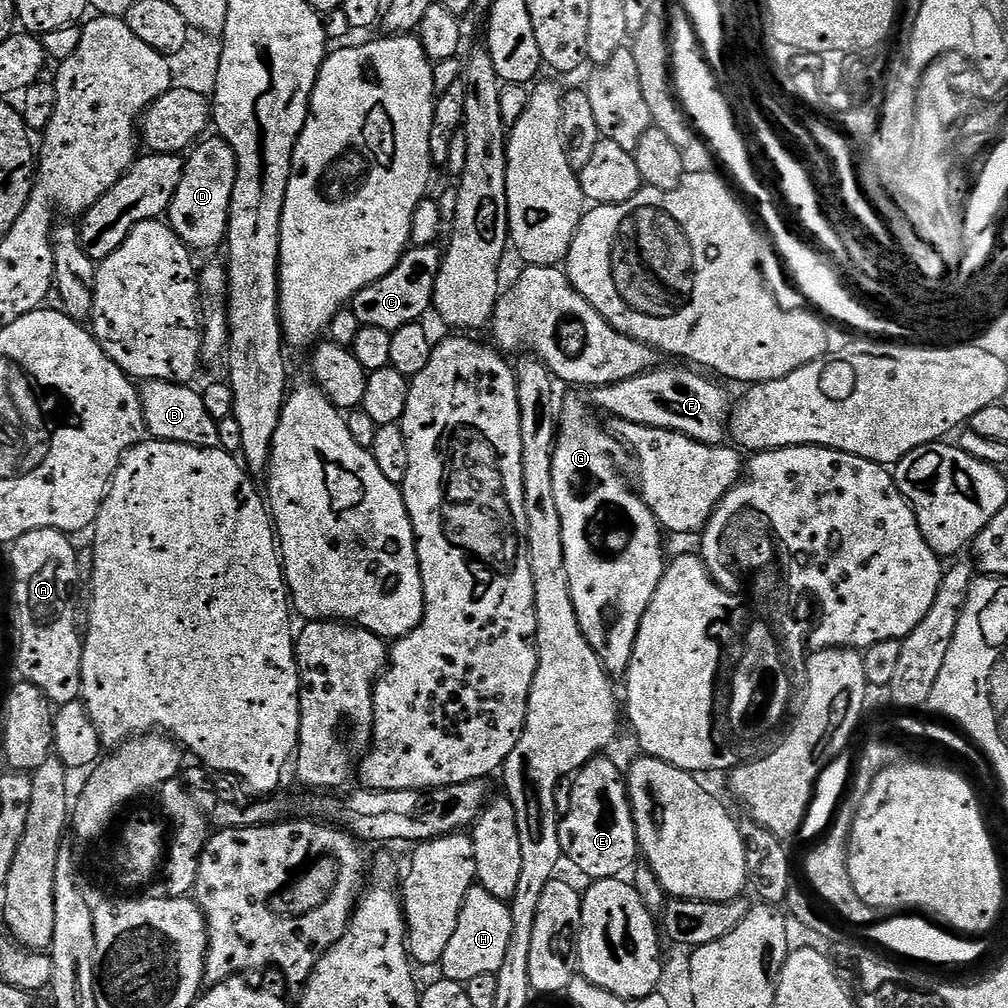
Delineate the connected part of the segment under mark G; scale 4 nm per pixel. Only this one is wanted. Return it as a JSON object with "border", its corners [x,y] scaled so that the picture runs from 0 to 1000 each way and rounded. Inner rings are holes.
{"border":[[[563,397],[560,406],[554,409],[554,428],[552,431],[552,444],[548,448],[548,465],[550,466],[550,495],[554,502],[554,514],[558,514],[558,546],[562,550],[562,573],[565,573],[565,593],[569,597],[569,609],[573,609],[573,621],[577,621],[577,629],[581,637],[593,649],[597,661],[603,666],[604,672],[618,672],[625,661],[625,653],[629,645],[629,637],[633,633],[633,621],[649,593],[649,585],[653,585],[653,577],[657,577],[657,569],[661,563],[661,551],[659,544],[655,541],[657,525],[649,510],[641,502],[641,498],[635,493],[634,487],[629,486],[619,477],[617,469],[611,465],[611,456],[607,451],[613,444],[612,438],[602,428],[595,426],[593,418],[587,414],[588,406],[582,400],[575,397]]]}

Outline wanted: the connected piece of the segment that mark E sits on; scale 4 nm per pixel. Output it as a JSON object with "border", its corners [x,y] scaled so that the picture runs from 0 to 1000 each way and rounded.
{"border":[[[596,748],[584,755],[583,758],[579,758],[575,761],[575,765],[570,767],[569,773],[566,775],[567,787],[563,790],[563,807],[559,807],[556,810],[556,822],[554,823],[554,831],[556,832],[556,844],[563,853],[572,861],[575,865],[580,865],[583,871],[587,873],[606,873],[608,871],[615,871],[620,868],[632,856],[633,853],[633,838],[631,836],[631,816],[627,811],[627,797],[623,794],[623,780],[621,777],[620,767],[615,766],[615,762],[607,754],[602,754],[602,749]]]}

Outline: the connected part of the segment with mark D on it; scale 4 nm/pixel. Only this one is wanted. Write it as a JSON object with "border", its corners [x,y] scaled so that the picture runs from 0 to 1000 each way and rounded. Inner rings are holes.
{"border":[[[210,133],[199,138],[186,152],[183,172],[177,181],[173,196],[167,202],[165,218],[176,236],[186,242],[188,247],[214,246],[223,241],[233,180],[234,154],[230,146],[223,139],[219,139],[217,134]]]}

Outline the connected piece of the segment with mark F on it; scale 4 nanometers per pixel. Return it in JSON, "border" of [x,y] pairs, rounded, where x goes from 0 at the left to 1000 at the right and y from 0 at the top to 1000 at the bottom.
{"border":[[[652,363],[645,369],[621,375],[617,379],[596,381],[595,384],[586,386],[586,400],[592,406],[595,404],[597,408],[604,409],[604,414],[612,417],[669,427],[697,440],[715,439],[720,433],[724,396],[722,397],[721,391],[709,381],[709,376],[686,364],[675,364],[679,365]]]}

